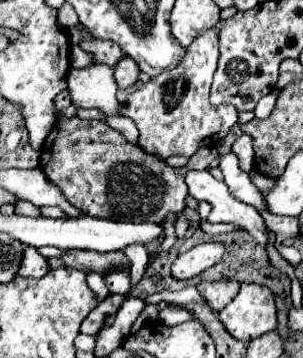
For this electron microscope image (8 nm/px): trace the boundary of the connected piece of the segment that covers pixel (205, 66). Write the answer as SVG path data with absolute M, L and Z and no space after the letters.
M212 27L212 29L206 29L204 33L200 33L186 47L186 57L184 57L182 65L152 77L152 81L148 81L142 89L138 89L134 95L130 95L126 99L122 115L134 119L134 123L140 131L138 145L146 153L160 155L162 159L166 159L170 155L190 157L200 147L216 147L226 137L230 127L238 123L238 111L234 107L218 107L218 105L212 105L210 99L208 99L212 77L214 77L214 71L216 71L216 63L218 63L218 27Z

